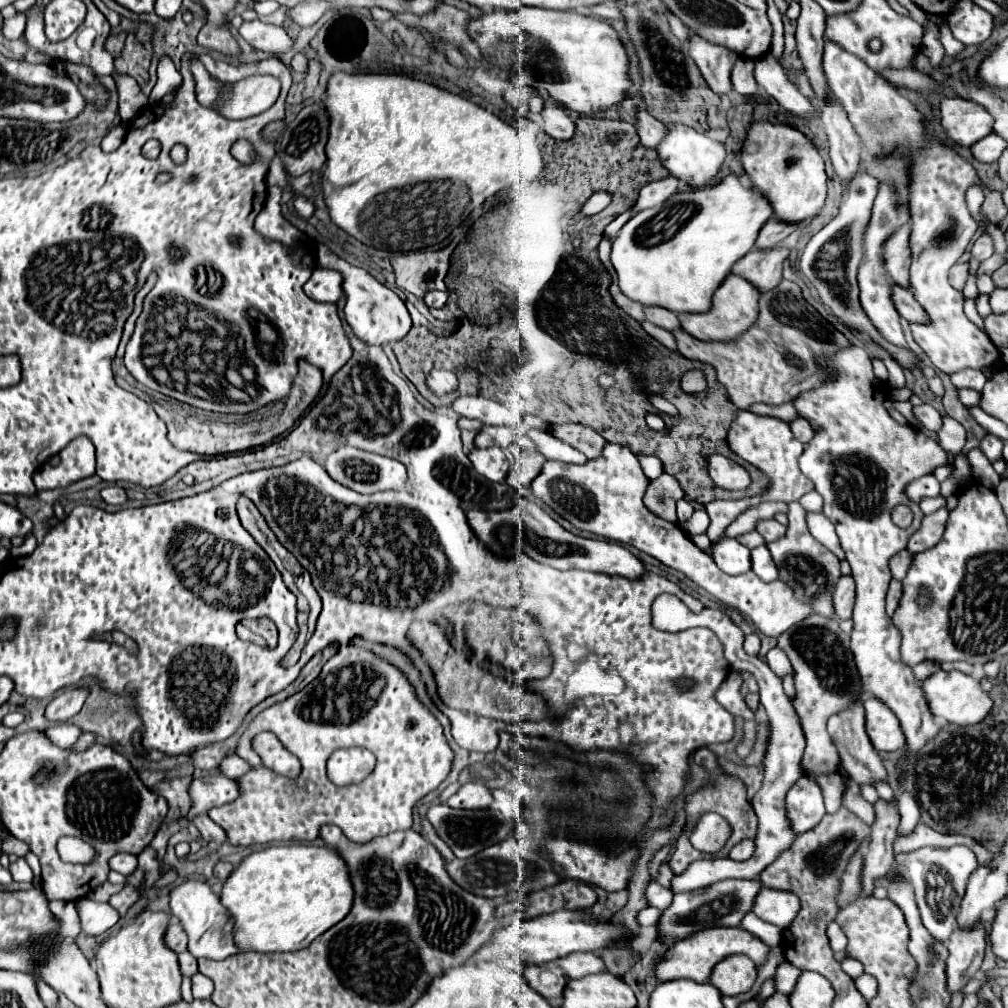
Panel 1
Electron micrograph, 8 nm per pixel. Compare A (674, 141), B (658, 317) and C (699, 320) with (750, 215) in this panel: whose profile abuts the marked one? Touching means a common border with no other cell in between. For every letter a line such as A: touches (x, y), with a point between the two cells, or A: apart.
A: touches (695, 186)
B: touches (662, 307)
C: touches (711, 301)

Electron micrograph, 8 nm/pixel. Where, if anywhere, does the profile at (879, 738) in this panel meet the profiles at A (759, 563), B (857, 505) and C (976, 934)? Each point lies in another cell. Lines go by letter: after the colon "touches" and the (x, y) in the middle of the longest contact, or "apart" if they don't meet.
A: apart
B: touches (894, 714)
C: apart

